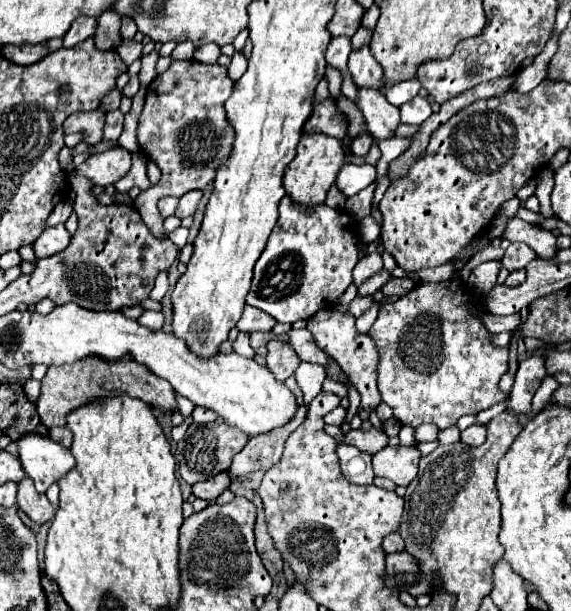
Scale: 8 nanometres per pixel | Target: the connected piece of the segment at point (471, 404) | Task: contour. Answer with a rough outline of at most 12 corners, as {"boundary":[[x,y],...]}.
{"boundary":[[419,283],[369,331],[399,423],[439,429],[507,397],[483,299]]}

